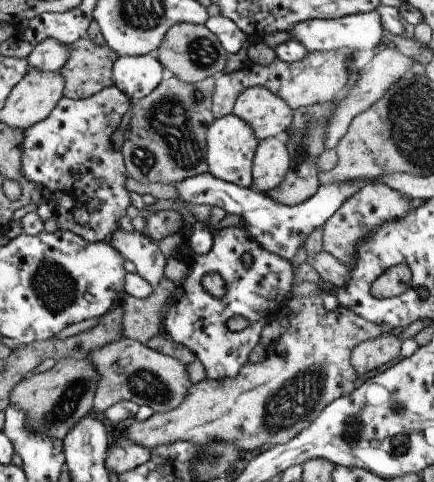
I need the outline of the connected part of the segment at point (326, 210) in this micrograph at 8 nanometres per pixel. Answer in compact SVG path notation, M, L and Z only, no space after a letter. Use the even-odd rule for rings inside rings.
M210 173L189 177L174 187L179 195L178 200L191 204L221 207L227 214L239 215L244 222L241 227L243 232L247 232L249 238L253 238L253 242L259 248L265 248L265 251L273 252L279 258L285 258L287 262L293 263L293 258L301 250L301 246L306 245L305 241L311 236L311 232L323 228L326 221L337 212L339 206L343 206L343 202L347 198L351 198L365 184L368 182L357 180L357 182L345 182L345 184L321 185L314 196L295 206L281 204L281 202L269 198L266 193L256 191L254 188L242 188L224 182Z

